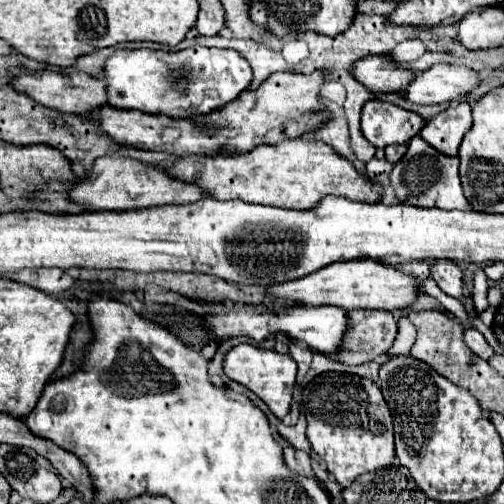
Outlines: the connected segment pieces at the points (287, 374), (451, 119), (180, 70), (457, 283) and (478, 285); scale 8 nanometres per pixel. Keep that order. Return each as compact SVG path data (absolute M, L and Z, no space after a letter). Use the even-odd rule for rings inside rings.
M238 344L232 350L228 350L224 358L224 374L230 380L240 382L248 390L252 390L258 398L262 398L278 420L282 420L288 414L296 382L296 362L292 360L290 354L278 354L276 350L256 348L252 344Z
M460 102L426 120L426 126L420 130L420 136L426 142L430 142L430 146L434 146L436 150L442 150L442 154L458 156L460 142L464 134L470 130L470 126L470 104Z
M192 46L188 50L116 50L104 64L100 78L106 80L108 106L140 110L144 114L166 114L170 118L194 118L220 110L236 100L252 80L250 64L236 50Z
M434 262L432 264L432 278L440 286L442 292L448 296L464 302L464 288L462 288L462 272L454 262Z
M478 268L478 270L474 272L474 288L472 288L472 298L474 298L474 306L476 306L476 312L478 312L478 314L480 314L482 310L486 310L486 306L488 306L486 294L488 294L486 274L484 274L482 268Z

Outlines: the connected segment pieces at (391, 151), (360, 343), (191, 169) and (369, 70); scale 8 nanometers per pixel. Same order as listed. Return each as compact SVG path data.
M398 144L398 146L388 146L386 148L386 160L388 162L398 162L408 150L408 144Z
M376 310L348 312L350 332L336 356L344 364L364 364L366 360L378 360L386 354L398 334L396 320L376 322Z
M304 138L282 140L278 144L262 144L246 154L192 154L178 158L170 168L164 168L172 178L194 184L210 198L232 200L240 198L252 204L280 206L308 210L326 194L344 196L356 202L378 202L380 188L368 178L356 172L356 168L334 154L324 142L312 142Z
M368 56L358 60L352 74L372 94L398 92L402 86L406 86L406 82L410 82L410 78L414 78L412 70L394 64L388 56Z

